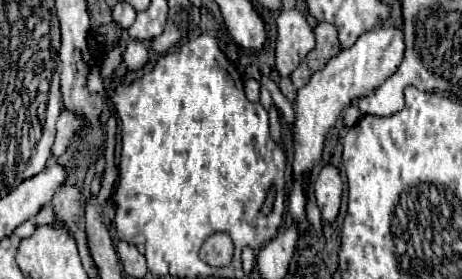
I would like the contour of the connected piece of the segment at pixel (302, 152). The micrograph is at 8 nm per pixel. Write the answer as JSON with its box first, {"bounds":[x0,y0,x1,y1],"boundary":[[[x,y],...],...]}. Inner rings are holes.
{"bounds":[289,27,405,231],"boundary":[[[375,27],[367,33],[363,33],[357,43],[345,51],[341,51],[337,57],[333,57],[323,69],[315,71],[313,77],[301,91],[297,93],[297,99],[293,103],[295,109],[295,121],[293,121],[293,187],[289,193],[289,213],[293,221],[299,225],[301,231],[311,231],[307,221],[307,189],[303,187],[303,175],[311,173],[313,165],[321,161],[323,143],[329,133],[329,129],[337,123],[339,113],[349,105],[349,101],[361,99],[371,95],[401,63],[405,51],[403,43],[403,29],[401,27]]]}

